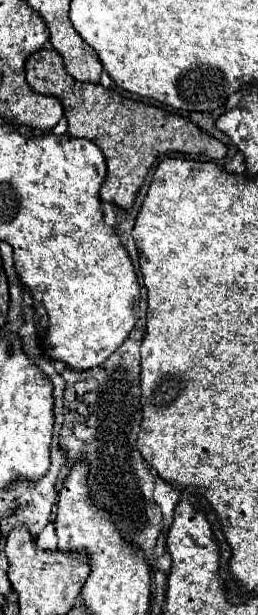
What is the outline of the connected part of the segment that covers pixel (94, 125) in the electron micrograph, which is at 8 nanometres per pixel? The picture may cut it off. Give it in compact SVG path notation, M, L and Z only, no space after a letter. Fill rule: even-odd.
M41 49L33 53L25 63L25 71L27 83L35 93L53 95L61 101L69 123L69 135L89 139L99 145L107 161L107 179L99 191L101 201L113 203L123 211L127 211L127 207L135 201L147 171L161 155L185 153L189 157L207 157L213 161L227 155L227 147L221 141L203 133L185 117L173 115L161 107L127 99L119 91L105 89L103 85L73 81L73 77L67 75L63 59L55 49Z

